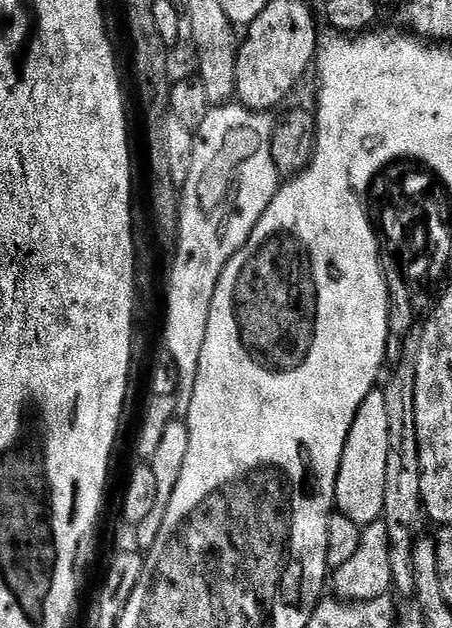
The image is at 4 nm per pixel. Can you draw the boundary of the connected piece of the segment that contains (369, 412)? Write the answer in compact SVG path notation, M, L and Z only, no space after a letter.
M374 388L359 404L351 432L347 432L347 444L343 444L343 456L339 476L335 484L336 513L347 516L362 528L383 518L383 492L387 488L387 447L389 446L389 418L387 396L384 389Z

